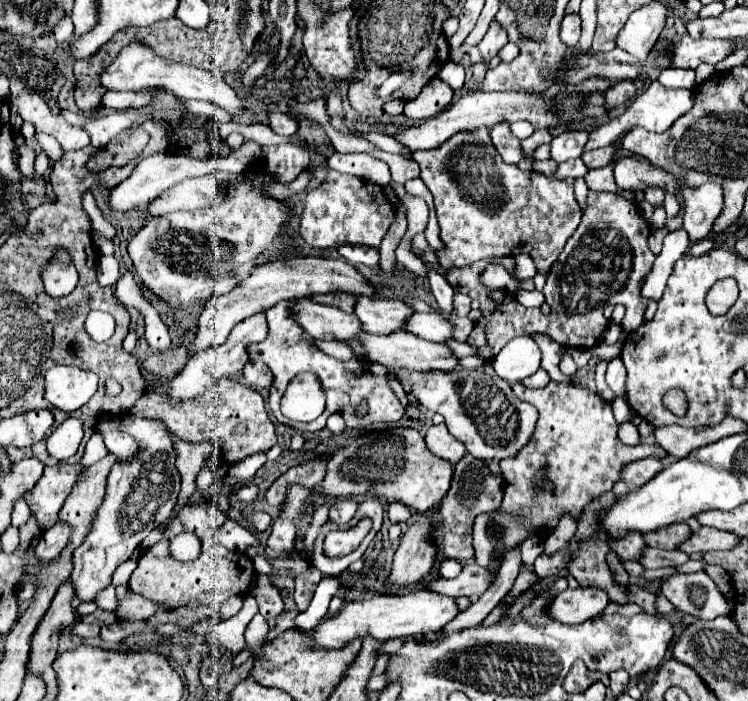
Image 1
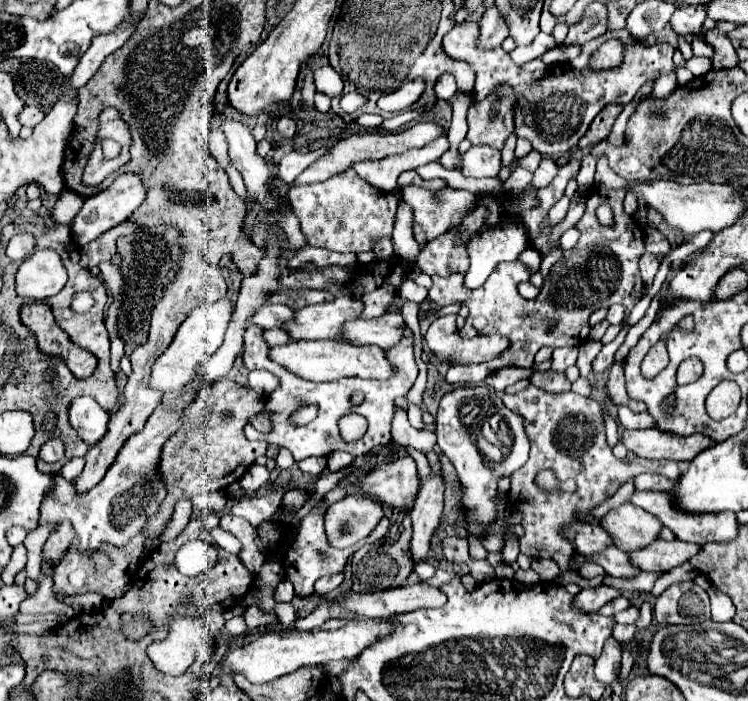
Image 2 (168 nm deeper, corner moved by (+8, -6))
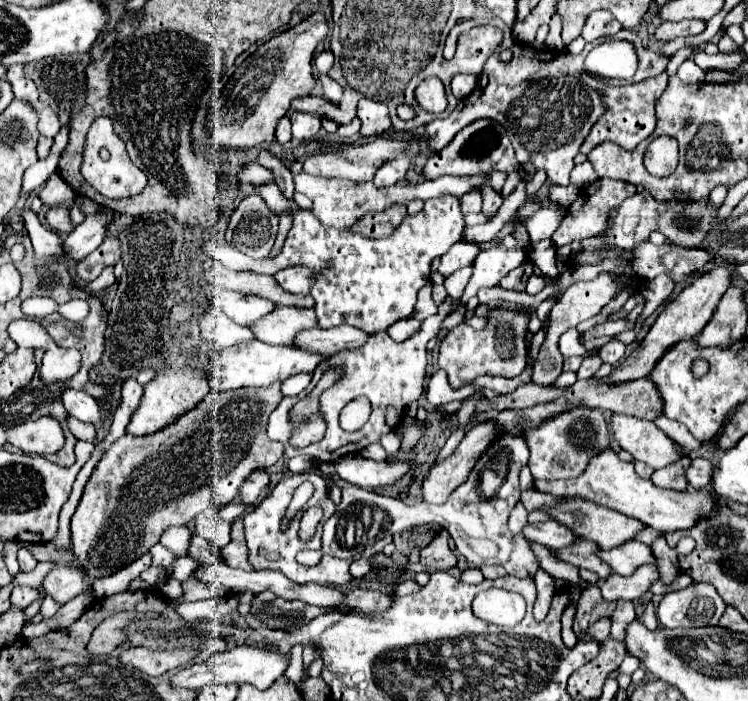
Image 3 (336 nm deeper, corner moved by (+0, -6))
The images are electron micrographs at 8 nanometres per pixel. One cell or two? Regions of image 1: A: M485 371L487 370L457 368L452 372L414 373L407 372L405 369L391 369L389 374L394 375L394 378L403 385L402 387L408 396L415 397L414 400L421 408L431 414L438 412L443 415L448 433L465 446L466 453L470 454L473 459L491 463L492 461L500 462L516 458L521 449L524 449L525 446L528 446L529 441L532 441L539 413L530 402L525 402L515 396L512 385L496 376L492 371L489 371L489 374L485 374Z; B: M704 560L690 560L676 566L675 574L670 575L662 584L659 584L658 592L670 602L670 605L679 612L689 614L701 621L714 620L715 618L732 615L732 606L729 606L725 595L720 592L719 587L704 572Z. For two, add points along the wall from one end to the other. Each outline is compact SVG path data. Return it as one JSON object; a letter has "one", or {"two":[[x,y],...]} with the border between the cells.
{"A":"one","B":{"two":[[703,571],[689,572],[675,573]]}}

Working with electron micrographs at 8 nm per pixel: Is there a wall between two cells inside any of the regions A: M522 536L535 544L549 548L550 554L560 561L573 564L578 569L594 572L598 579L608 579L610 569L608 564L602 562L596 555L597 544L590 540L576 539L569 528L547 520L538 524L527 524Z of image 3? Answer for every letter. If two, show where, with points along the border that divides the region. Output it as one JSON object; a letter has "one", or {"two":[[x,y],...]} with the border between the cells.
{"A":{"two":[[576,539],[568,545],[550,551]]}}

